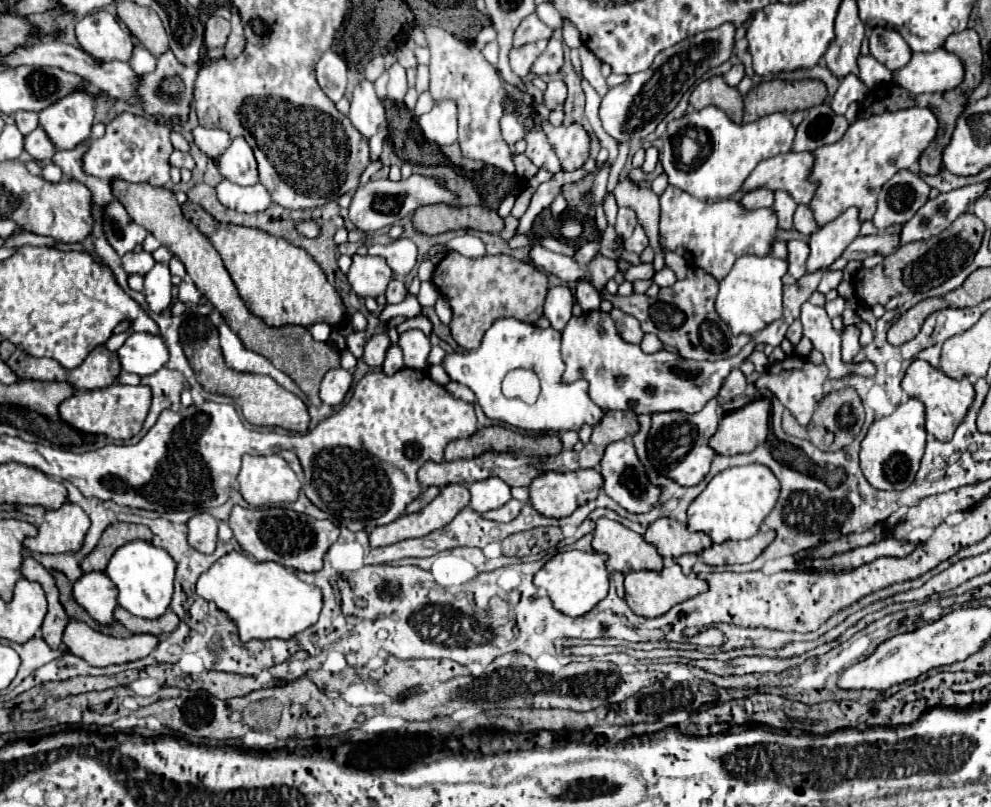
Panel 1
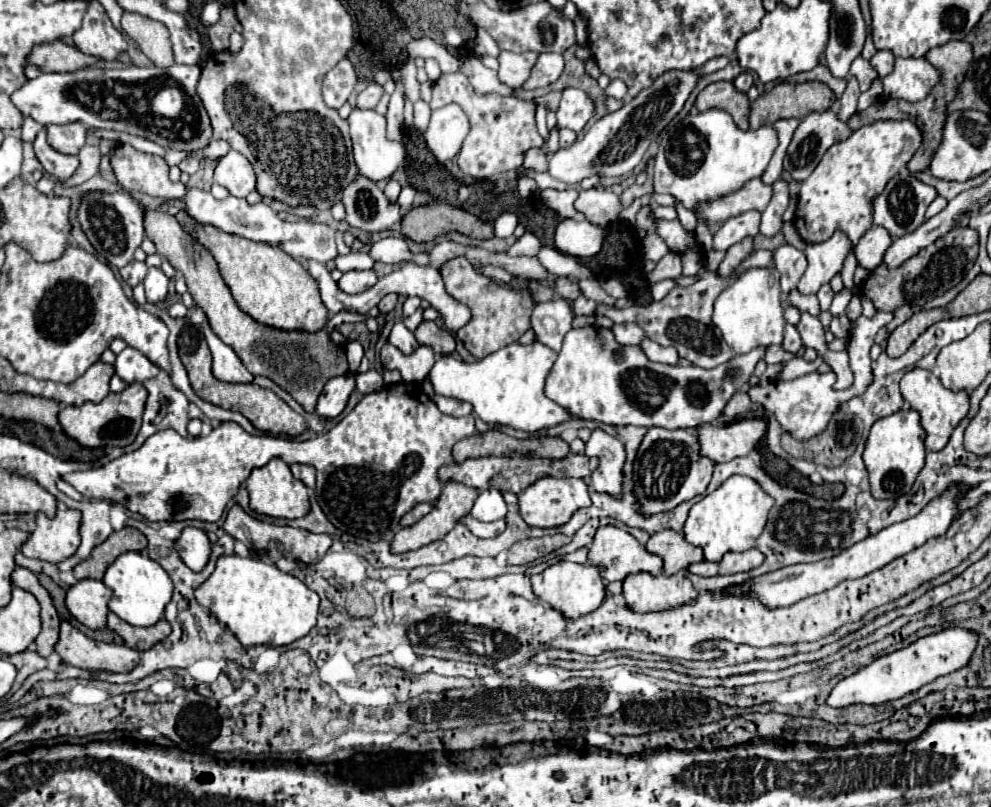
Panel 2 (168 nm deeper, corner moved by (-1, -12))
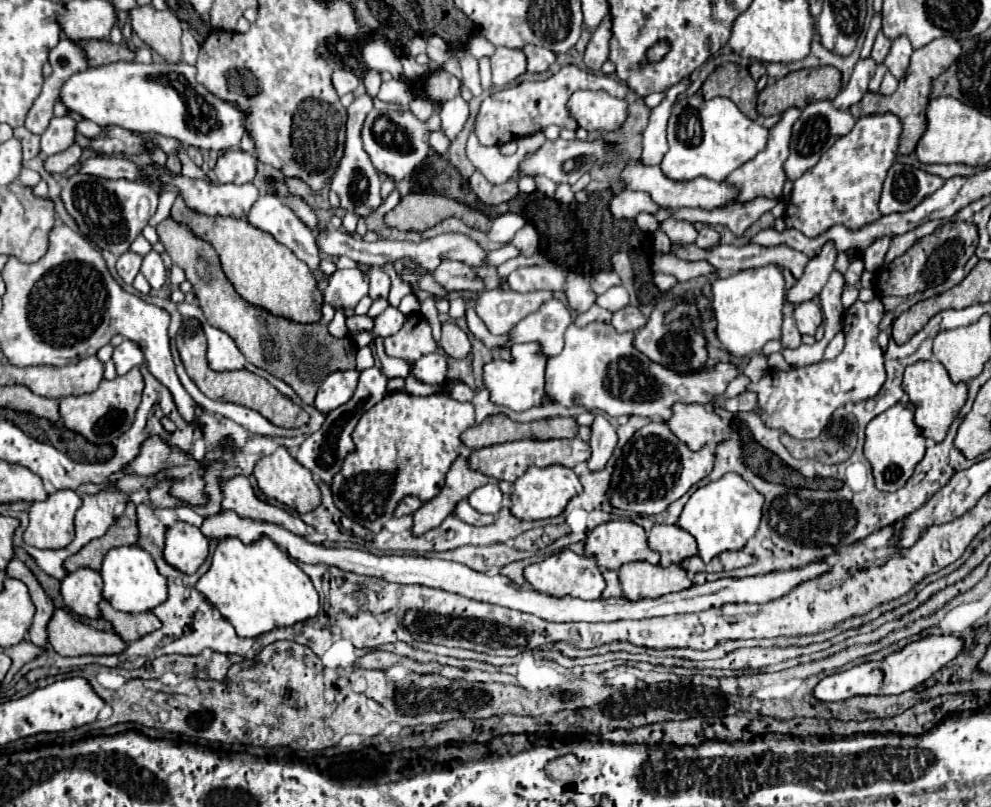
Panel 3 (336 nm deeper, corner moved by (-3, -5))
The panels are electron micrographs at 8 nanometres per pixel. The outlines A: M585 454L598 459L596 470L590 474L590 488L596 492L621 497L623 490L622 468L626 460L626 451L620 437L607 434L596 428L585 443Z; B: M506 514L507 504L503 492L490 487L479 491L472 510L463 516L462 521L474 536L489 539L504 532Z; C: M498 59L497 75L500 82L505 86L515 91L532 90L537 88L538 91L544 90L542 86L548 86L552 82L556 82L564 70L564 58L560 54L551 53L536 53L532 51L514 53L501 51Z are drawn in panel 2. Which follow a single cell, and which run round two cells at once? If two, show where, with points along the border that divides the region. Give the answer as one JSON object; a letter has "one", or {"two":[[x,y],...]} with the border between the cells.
{"A":"one","B":{"two":[[469,514],[486,522],[504,519]]},"C":{"two":[[539,53],[529,75],[520,87],[521,89]]}}

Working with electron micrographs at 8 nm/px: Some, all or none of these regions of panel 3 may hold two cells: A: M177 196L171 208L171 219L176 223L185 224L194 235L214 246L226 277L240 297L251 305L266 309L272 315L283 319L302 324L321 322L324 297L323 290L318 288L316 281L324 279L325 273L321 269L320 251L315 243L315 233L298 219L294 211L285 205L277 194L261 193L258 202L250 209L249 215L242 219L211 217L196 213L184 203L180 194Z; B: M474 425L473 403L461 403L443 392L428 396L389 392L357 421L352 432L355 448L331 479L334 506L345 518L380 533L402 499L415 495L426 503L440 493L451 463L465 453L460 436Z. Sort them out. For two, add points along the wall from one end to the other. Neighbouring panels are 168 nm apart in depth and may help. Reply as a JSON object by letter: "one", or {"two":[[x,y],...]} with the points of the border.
{"A":{"two":[[244,220],[269,232],[279,242],[285,244],[317,278]]},"B":"one"}

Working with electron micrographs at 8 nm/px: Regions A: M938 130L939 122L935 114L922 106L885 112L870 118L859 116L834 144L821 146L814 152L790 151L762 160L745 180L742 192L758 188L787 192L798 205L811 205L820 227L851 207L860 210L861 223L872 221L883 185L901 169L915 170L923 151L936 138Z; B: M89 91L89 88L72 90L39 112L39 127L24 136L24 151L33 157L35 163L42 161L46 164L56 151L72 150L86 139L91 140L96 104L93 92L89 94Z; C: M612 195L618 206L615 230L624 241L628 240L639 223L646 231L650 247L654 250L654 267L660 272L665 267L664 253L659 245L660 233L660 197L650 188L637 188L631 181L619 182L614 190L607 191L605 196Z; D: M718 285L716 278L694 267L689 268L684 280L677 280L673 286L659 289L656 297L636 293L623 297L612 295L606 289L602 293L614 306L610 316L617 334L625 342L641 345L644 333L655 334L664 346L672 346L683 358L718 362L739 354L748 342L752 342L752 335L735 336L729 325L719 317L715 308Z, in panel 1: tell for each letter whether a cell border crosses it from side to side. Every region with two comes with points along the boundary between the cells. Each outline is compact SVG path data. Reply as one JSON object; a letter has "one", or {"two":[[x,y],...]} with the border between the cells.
{"A":{"two":[[814,152],[810,178],[815,180],[818,185],[810,203]]},"B":{"two":[[39,127],[44,131],[56,150]]},"C":{"two":[[618,207],[628,206],[636,215],[638,222]]},"D":{"two":[[614,307],[619,307],[632,315],[639,322],[643,333]]}}

